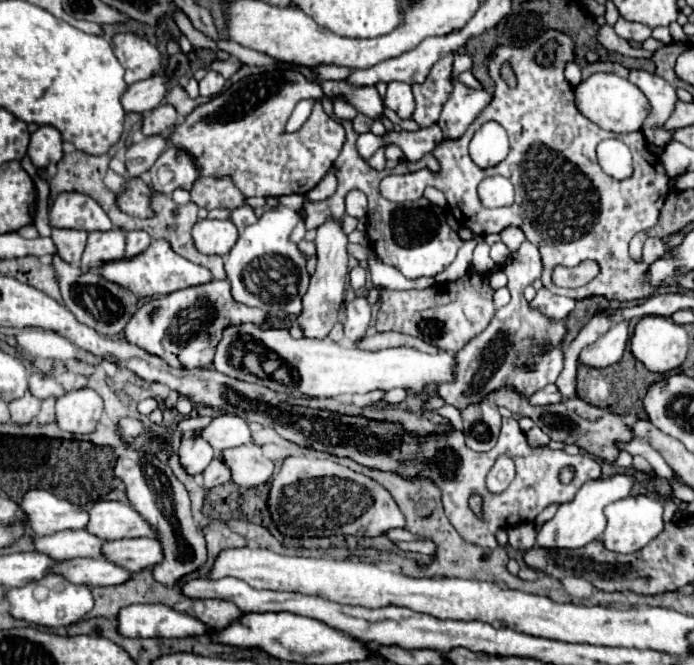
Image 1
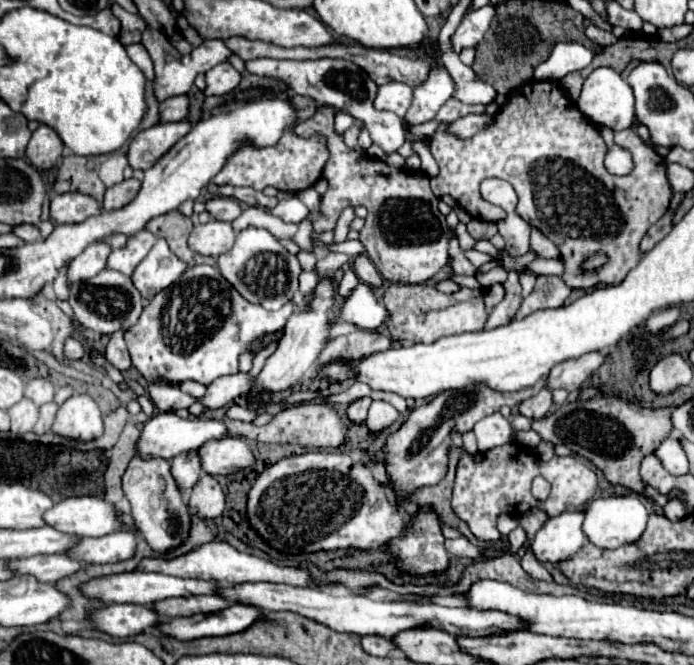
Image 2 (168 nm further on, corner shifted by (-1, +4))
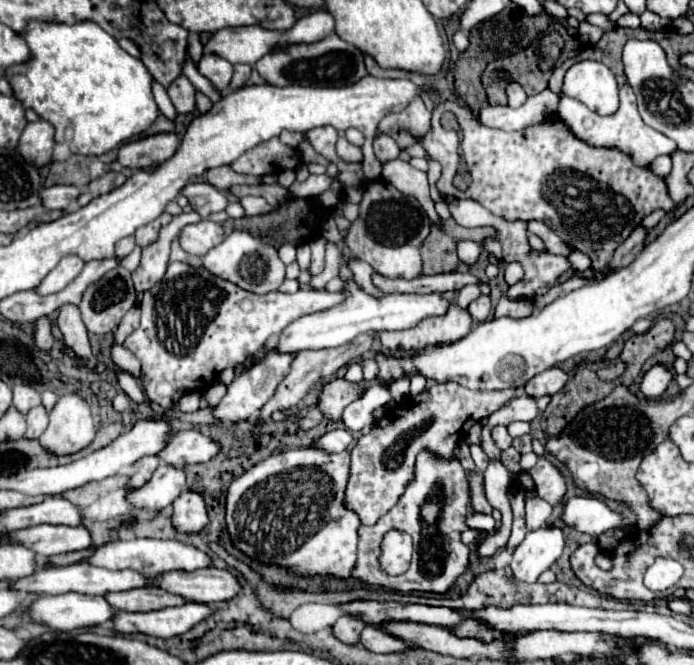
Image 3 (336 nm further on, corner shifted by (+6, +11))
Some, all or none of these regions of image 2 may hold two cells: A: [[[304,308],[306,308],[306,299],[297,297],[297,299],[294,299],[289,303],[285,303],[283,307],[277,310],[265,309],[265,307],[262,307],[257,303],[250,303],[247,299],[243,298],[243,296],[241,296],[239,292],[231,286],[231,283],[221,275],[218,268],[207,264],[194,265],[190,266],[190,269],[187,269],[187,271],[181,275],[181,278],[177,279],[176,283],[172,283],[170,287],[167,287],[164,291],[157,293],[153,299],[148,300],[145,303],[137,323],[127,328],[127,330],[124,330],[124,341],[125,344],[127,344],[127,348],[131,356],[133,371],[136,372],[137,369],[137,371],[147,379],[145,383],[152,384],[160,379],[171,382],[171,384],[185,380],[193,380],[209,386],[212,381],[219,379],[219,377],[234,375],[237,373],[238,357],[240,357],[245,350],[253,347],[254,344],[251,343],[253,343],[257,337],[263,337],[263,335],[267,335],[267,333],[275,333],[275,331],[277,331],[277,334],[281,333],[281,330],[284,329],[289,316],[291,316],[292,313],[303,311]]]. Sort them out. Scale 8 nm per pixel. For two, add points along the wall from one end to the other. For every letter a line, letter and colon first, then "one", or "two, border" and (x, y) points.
A: one

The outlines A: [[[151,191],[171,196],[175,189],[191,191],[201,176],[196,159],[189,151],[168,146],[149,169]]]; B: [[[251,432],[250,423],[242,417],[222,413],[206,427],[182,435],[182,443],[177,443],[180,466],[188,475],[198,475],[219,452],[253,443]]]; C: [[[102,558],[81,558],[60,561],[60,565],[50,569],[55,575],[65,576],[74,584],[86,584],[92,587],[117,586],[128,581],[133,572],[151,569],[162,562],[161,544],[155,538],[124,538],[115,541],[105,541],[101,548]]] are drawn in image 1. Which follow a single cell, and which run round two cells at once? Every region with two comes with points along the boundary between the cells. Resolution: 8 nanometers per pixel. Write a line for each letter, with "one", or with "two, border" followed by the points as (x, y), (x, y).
A: one
B: two, border (199, 430), (197, 433), (209, 444), (216, 454)
C: two, border (102, 558), (108, 559), (132, 572)

